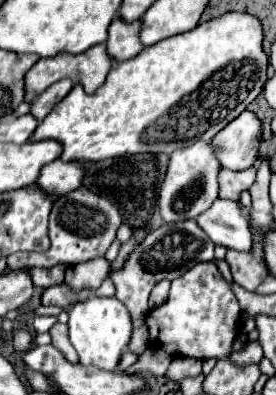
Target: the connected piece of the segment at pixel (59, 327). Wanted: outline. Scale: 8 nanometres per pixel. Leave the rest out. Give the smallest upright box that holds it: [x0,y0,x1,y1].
[50,322,78,364]

